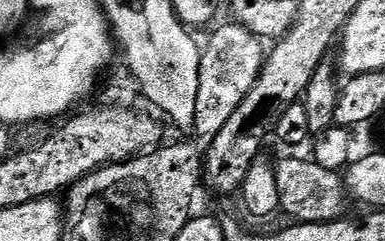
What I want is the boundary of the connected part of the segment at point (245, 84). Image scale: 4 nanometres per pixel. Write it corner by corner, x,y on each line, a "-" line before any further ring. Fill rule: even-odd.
235,21
221,26
204,46
200,61
199,91
195,101
194,134
199,135
203,147
213,143
223,126
231,119
243,98
261,75
267,53
262,40

